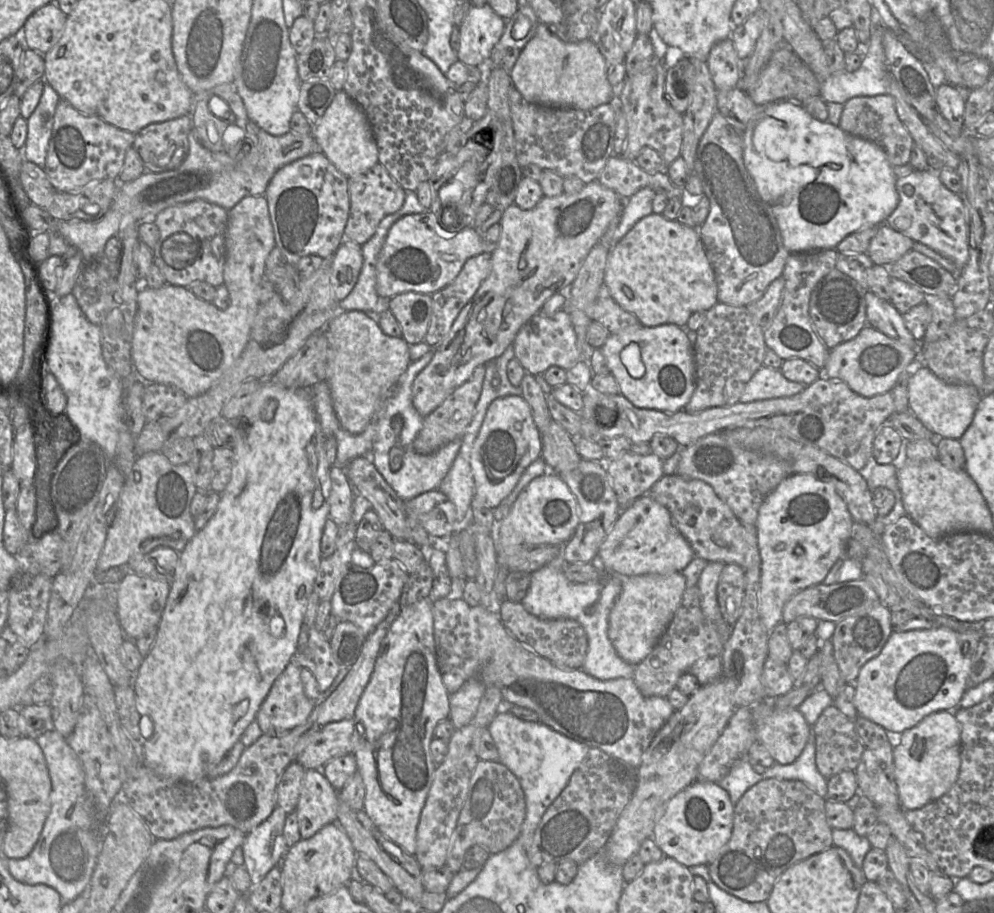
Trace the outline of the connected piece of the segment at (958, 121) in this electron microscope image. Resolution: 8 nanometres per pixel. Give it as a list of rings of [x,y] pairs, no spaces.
[[[949,83],[936,87],[936,108],[955,129],[964,129],[963,119],[967,93]]]

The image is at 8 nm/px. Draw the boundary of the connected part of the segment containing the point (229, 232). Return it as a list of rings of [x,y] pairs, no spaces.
[[[264,195],[246,196],[228,210],[225,246],[223,285],[230,297],[230,305],[225,310],[196,297],[189,288],[183,286],[166,283],[158,289],[140,287],[131,345],[131,361],[139,379],[171,385],[188,398],[196,397],[206,392],[242,354],[260,305],[259,286],[265,274],[265,261],[276,246],[268,203]]]

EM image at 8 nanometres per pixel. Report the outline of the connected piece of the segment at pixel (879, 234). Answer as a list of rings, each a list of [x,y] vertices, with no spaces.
[[[884,223],[877,227],[866,253],[873,264],[887,266],[912,250],[913,244],[914,240]]]

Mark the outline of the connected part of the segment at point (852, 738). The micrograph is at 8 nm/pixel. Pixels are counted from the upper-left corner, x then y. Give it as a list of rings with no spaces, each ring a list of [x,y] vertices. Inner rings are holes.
[[[834,704],[827,707],[812,726],[815,736],[815,762],[820,774],[828,778],[843,770],[854,771],[862,757],[865,747],[861,743],[854,720],[841,713]]]

